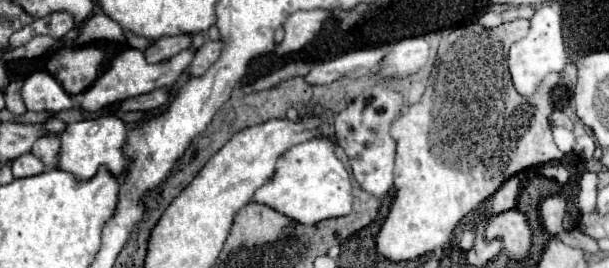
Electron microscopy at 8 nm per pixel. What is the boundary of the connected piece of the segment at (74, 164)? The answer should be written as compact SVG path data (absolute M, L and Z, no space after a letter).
M107 115L107 117L97 117L97 119L85 119L85 121L77 121L67 125L67 129L61 135L61 145L63 145L63 153L61 153L61 161L59 161L59 169L73 173L77 179L85 181L89 177L95 175L99 165L107 165L111 169L111 173L115 173L117 177L121 177L129 165L129 159L125 155L125 145L127 145L127 127L125 123L115 117L115 115Z

